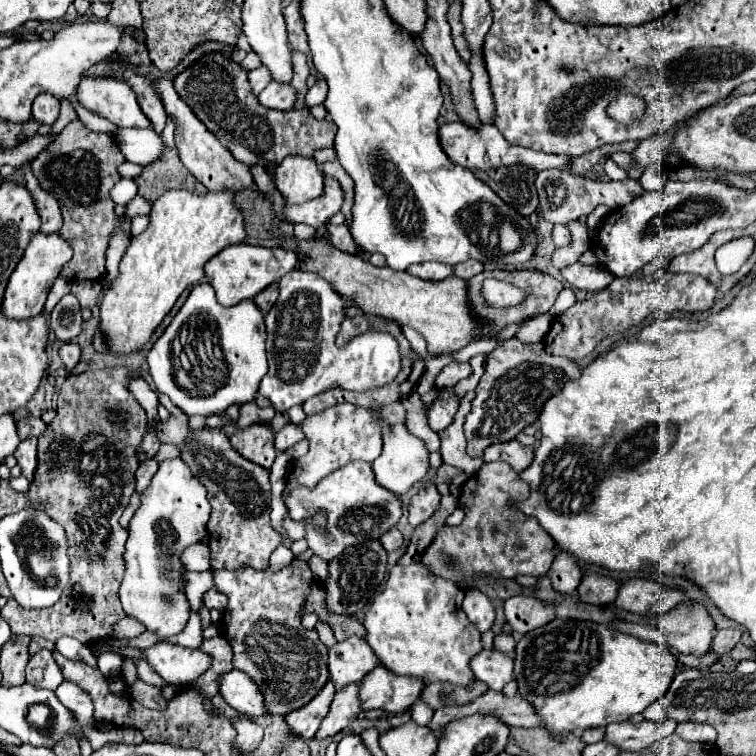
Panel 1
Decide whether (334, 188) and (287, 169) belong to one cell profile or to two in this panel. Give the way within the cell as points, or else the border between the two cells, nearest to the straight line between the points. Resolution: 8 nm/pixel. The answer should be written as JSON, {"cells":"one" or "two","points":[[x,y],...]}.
{"cells":"two","points":[[285,201],[294,204],[303,204],[304,202],[309,202],[310,200],[318,199],[320,196],[322,196],[324,191],[325,175]]}

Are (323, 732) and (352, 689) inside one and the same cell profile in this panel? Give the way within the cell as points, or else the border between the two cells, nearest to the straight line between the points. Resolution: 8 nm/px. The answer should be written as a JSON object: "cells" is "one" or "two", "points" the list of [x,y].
{"cells":"one","points":[[341,710]]}

